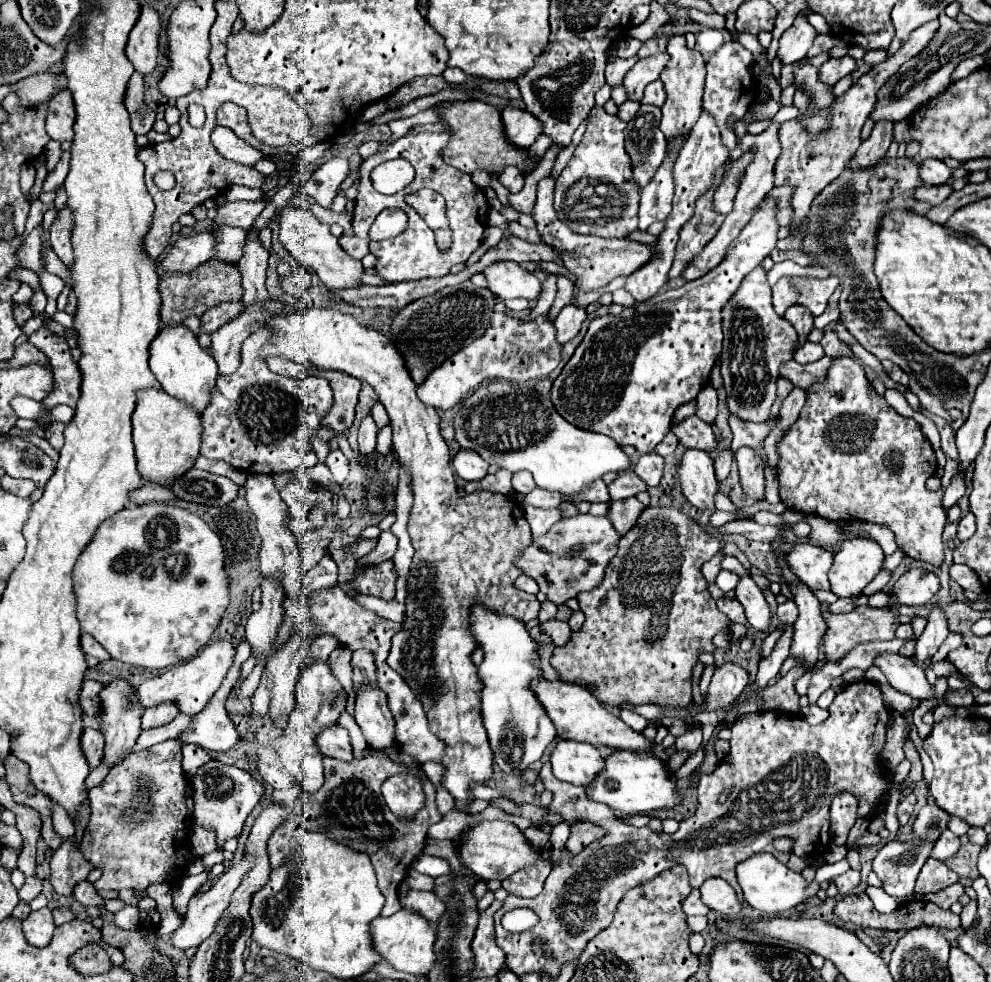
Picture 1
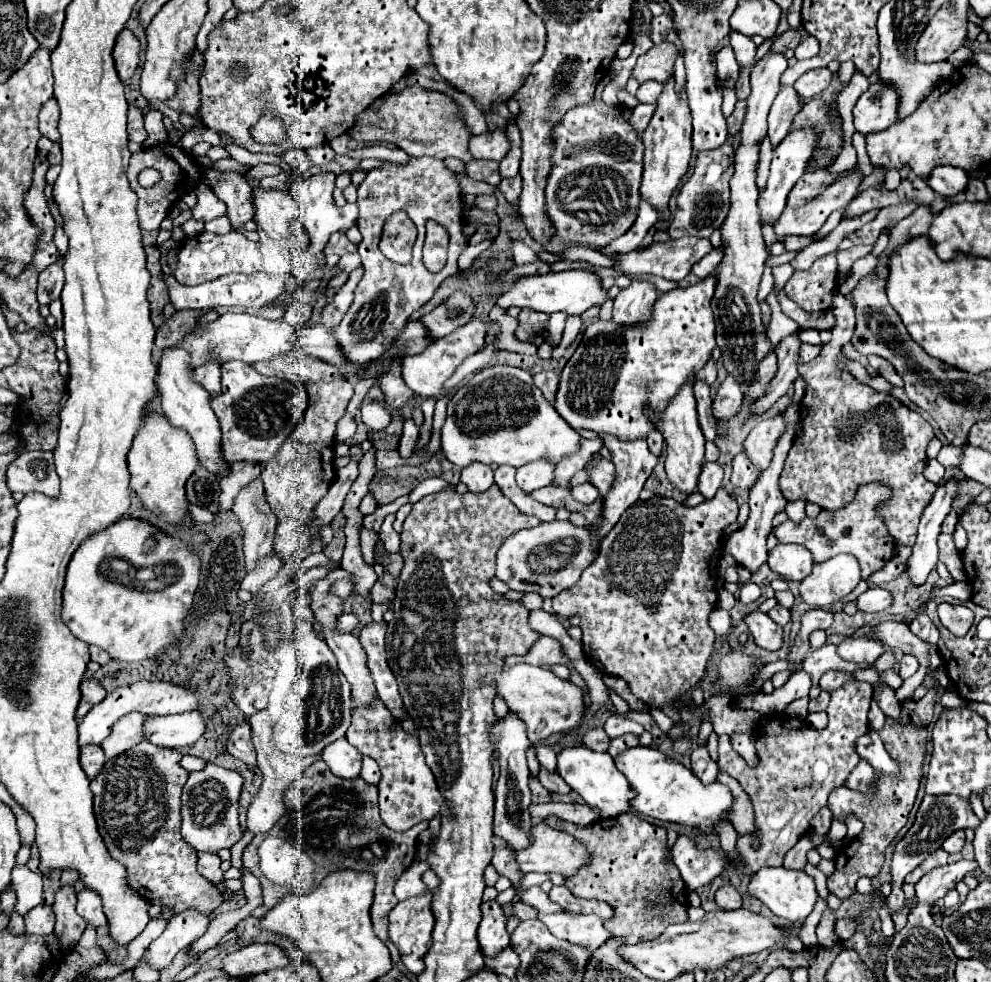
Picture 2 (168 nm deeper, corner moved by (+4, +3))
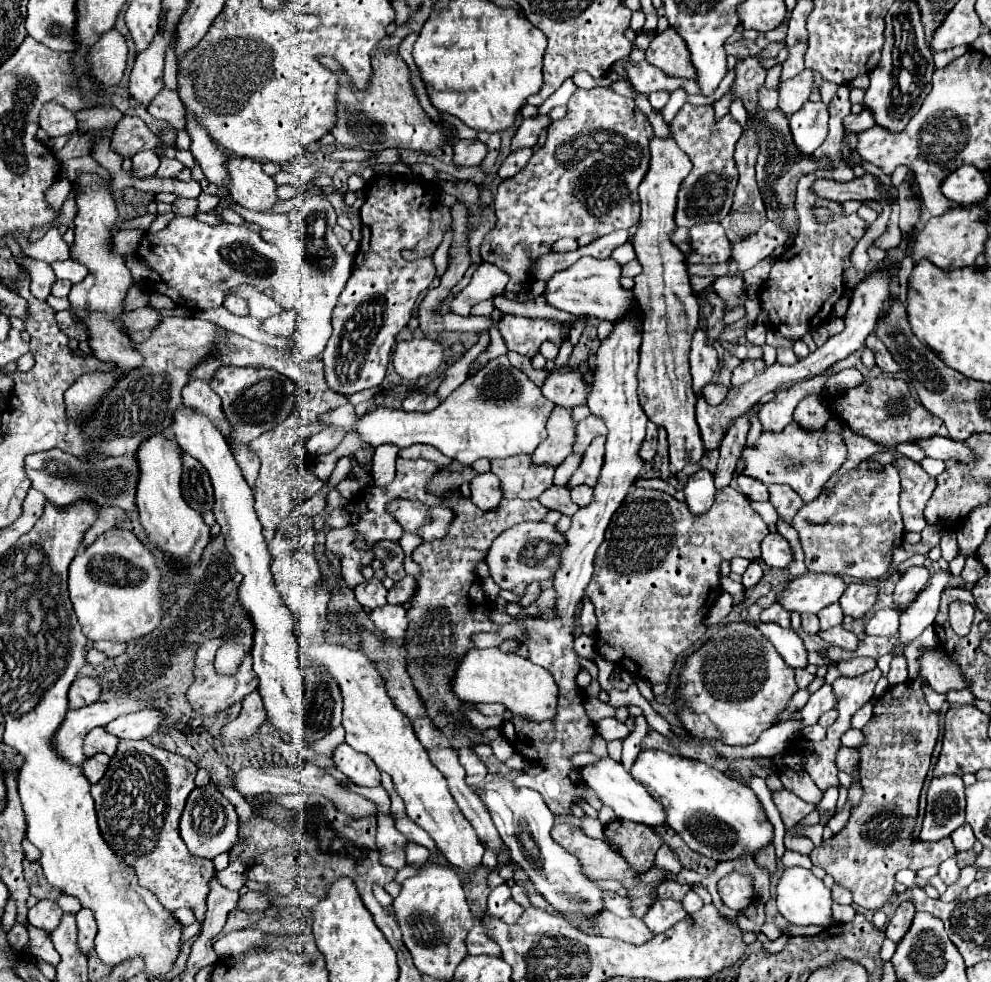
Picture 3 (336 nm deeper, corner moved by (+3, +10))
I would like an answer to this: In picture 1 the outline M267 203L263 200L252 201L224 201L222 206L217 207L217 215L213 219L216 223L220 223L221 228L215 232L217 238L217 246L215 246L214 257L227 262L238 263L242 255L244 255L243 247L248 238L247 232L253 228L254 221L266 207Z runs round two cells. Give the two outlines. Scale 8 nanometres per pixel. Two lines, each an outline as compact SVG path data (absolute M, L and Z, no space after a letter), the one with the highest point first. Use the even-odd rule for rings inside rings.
M263 200L252 201L224 201L222 206L217 207L217 215L213 219L216 223L241 228L248 232L253 228L254 221L266 207L267 203Z
M222 224L215 232L217 246L215 246L214 257L227 262L238 263L244 255L243 247L248 238L247 232L232 226Z

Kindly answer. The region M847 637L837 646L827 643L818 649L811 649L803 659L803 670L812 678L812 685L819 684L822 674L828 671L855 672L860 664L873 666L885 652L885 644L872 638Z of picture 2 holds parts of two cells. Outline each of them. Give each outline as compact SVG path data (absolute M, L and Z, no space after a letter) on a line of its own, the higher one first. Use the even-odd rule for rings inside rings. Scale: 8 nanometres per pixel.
M860 635L847 637L837 645L838 656L849 663L873 666L879 656L885 652L885 644L872 638L858 638Z
M827 643L818 649L811 649L803 659L803 670L812 678L812 685L819 684L822 674L828 671L855 672L861 667L838 656L837 646Z

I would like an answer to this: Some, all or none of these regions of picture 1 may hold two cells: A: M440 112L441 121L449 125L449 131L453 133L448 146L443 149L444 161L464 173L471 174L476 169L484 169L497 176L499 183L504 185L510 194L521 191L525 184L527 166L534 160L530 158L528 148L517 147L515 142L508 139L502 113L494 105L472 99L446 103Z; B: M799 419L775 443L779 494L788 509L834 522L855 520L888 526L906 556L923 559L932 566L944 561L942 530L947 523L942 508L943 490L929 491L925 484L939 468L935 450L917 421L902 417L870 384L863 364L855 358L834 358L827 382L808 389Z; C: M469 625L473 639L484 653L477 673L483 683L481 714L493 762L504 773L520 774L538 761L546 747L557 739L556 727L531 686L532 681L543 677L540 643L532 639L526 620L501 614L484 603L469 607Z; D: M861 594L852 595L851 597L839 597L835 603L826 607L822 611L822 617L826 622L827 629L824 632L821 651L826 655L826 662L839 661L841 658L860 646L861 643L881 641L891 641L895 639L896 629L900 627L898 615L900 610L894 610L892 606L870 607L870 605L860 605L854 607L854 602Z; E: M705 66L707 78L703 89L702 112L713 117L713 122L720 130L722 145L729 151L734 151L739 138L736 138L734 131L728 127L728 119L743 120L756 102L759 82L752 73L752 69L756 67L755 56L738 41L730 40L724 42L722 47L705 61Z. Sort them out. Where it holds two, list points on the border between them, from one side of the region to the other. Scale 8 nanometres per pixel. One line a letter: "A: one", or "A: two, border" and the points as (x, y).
A: two, border (496, 175), (508, 165), (514, 165), (524, 176)
B: one
C: one
D: two, border (829, 607), (833, 612), (837, 613), (847, 612), (855, 608)
E: one

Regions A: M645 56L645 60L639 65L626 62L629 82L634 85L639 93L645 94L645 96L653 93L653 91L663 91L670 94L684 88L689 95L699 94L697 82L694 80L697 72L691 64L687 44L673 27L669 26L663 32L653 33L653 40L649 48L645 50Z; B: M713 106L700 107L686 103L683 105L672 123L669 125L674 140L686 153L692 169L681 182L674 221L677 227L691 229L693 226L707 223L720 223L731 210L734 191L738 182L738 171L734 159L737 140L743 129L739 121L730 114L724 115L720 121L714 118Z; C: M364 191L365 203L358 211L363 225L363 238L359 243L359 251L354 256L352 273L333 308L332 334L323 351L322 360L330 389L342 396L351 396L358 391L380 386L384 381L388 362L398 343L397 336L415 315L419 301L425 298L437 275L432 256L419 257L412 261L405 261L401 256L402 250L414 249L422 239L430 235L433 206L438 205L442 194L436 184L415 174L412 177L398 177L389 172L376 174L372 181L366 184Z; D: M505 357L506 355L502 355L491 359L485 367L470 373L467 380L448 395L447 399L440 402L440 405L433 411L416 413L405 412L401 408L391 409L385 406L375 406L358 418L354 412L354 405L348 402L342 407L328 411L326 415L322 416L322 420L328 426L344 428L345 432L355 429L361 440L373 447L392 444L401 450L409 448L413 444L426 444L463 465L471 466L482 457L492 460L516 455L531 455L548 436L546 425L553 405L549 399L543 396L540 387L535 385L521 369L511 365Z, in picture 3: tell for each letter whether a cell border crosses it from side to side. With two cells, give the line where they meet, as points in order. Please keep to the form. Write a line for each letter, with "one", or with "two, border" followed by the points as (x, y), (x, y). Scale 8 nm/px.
A: two, border (645, 60), (671, 76), (691, 78), (693, 80)
B: one
C: one
D: one

